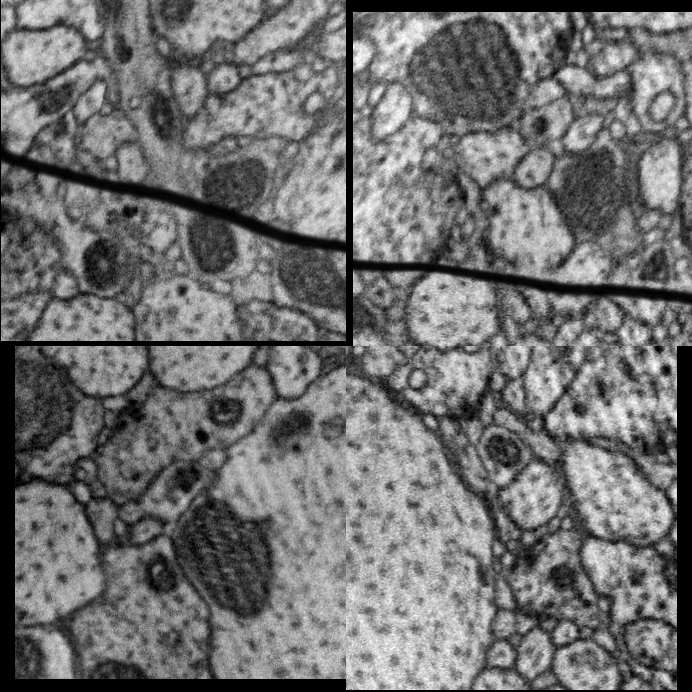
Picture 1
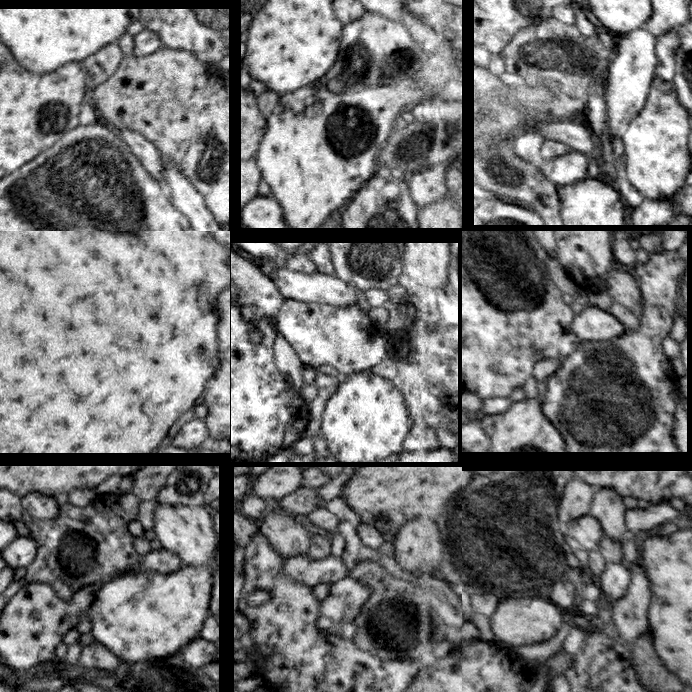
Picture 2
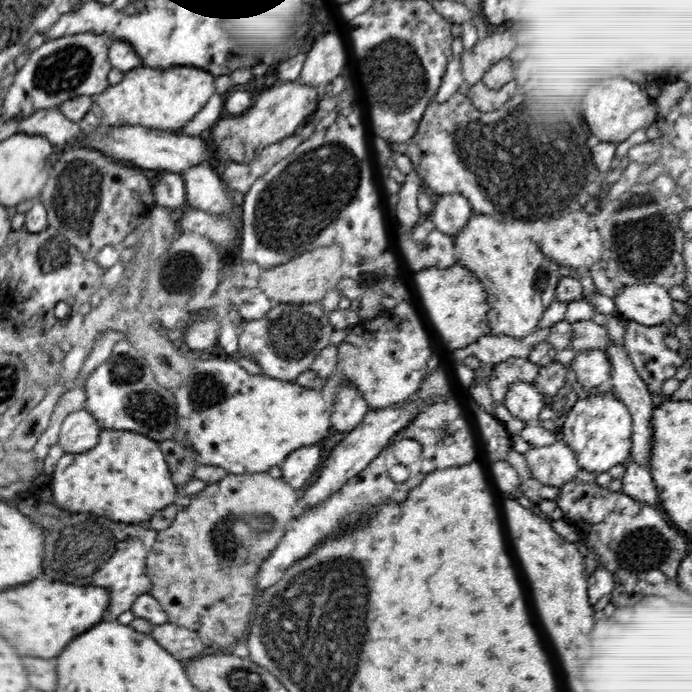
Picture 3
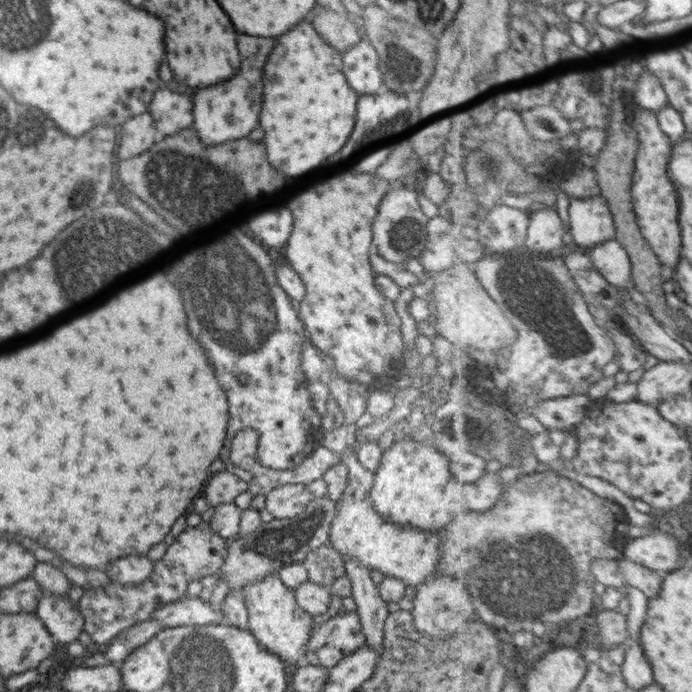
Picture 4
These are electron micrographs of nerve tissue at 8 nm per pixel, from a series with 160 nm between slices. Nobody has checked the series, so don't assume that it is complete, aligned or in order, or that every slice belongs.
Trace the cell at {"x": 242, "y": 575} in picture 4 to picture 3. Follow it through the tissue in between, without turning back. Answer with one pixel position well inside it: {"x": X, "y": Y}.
{"x": 512, "y": 371}

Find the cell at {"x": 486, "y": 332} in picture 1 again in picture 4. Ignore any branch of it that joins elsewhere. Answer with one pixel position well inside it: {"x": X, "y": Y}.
{"x": 412, "y": 486}

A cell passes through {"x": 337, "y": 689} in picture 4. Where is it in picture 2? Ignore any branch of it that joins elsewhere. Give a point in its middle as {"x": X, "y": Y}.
{"x": 347, "y": 598}

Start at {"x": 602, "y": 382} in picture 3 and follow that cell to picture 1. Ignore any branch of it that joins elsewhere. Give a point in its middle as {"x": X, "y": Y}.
{"x": 557, "y": 357}

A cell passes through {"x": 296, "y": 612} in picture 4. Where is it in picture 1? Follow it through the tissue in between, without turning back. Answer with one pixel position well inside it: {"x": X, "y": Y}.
{"x": 535, "y": 496}

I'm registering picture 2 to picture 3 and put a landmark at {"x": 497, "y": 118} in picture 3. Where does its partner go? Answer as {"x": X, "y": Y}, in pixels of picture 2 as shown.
{"x": 545, "y": 520}

